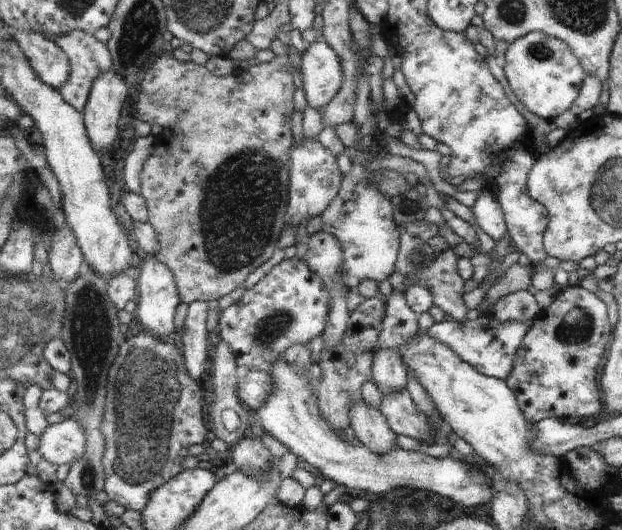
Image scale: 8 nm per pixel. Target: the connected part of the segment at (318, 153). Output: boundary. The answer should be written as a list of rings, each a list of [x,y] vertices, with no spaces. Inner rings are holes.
[[[303,137],[302,140],[294,142],[293,153],[290,154],[289,180],[290,200],[287,224],[297,227],[304,220],[321,216],[329,209],[340,192],[344,178],[338,166],[338,158],[320,140]]]

